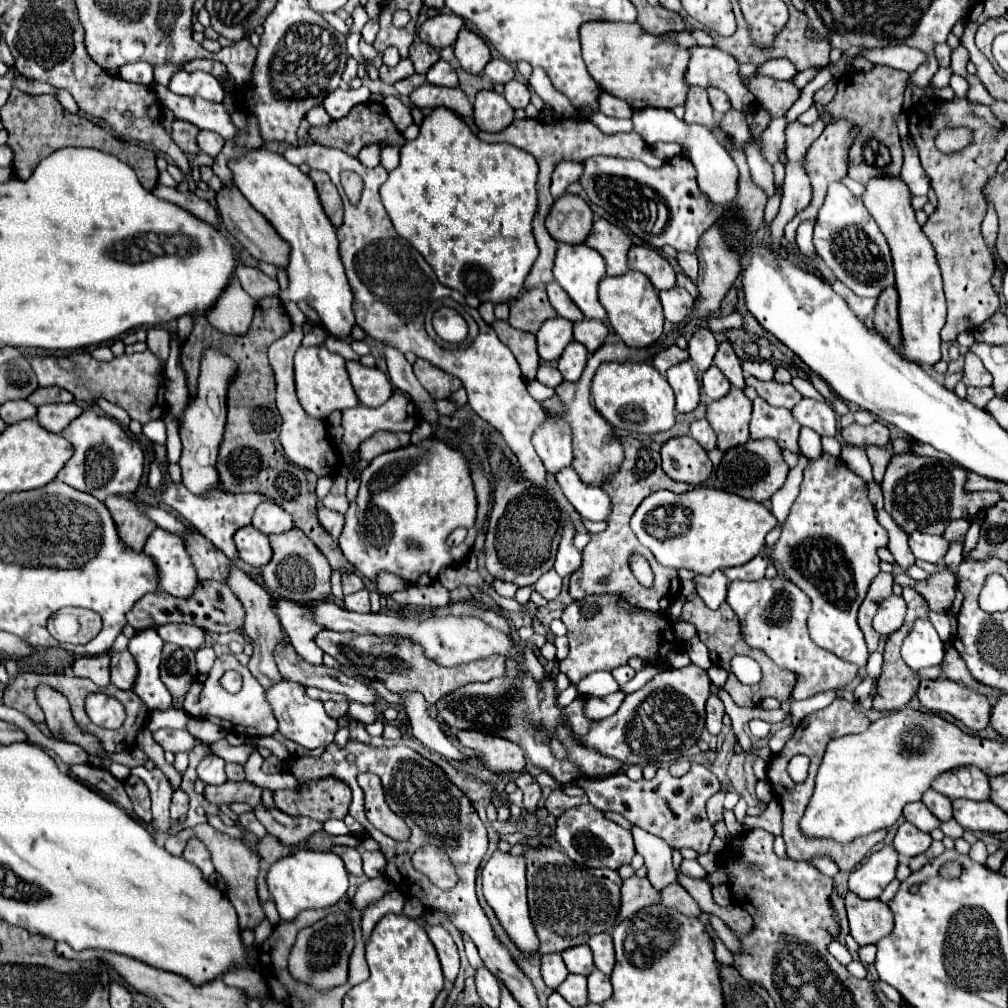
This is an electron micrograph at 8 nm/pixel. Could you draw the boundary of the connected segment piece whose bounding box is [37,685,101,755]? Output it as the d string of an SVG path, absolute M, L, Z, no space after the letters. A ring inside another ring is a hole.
M39 685L37 687L37 703L41 705L41 709L45 713L45 721L47 721L47 727L51 729L51 733L65 733L65 741L81 745L89 755L101 753L99 739L83 733L75 725L75 721L71 717L69 701L63 693L57 693L49 685Z

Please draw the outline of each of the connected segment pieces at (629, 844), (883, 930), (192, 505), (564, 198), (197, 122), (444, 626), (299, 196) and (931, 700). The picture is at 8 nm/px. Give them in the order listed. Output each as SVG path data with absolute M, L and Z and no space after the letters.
M589 803L579 805L579 807L571 807L557 819L555 839L561 845L561 849L567 853L569 859L573 859L579 865L587 865L587 867L619 869L621 865L631 863L631 859L635 855L631 831L619 827L613 821L607 821L603 817L603 813Z
M855 893L845 895L851 935L859 945L877 943L893 929L893 915L879 899L859 899Z
M177 483L167 485L167 489L163 491L163 501L173 511L177 511L189 525L193 525L205 539L209 539L219 551L223 551L229 557L229 561L239 559L237 547L233 543L233 533L241 527L251 525L253 511L259 503L263 503L263 501L277 503L271 497L265 497L263 493L237 493L237 495L233 495L223 489L213 489L207 497L199 497L199 495L189 493L189 489L185 489L185 485L177 485Z
M565 193L553 203L545 225L555 241L579 245L591 231L593 211L579 195Z
M167 93L165 107L169 107L173 111L173 115L177 119L189 121L199 129L209 129L209 131L217 131L223 139L231 139L235 137L237 129L231 123L229 113L225 111L225 107L221 103L211 103L205 99L191 99L191 97L179 97L175 93Z
M321 601L309 607L313 613L313 621L319 623L325 629L333 631L355 631L355 633L373 633L373 635L385 635L385 637L409 637L411 641L423 645L425 655L429 659L435 659L439 665L459 665L469 663L475 659L489 657L493 653L505 655L507 659L521 659L521 645L507 637L505 633L489 627L477 617L433 617L433 615L407 615L407 617L395 617L387 613L349 613L347 609L339 607L331 601Z
M265 147L249 149L239 159L231 159L229 169L233 173L233 185L291 245L291 259L287 269L289 287L281 291L281 301L305 301L311 309L317 311L323 325L333 335L349 335L355 323L351 311L353 293L339 259L335 227L319 203L313 181L299 167L285 161L283 155L271 153Z
M921 679L917 697L925 709L949 713L973 731L985 729L989 725L991 703L985 695L975 693L963 683L949 679Z

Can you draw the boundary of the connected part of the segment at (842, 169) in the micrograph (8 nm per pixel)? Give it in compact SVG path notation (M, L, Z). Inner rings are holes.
M839 119L839 121L829 121L825 131L821 133L821 137L817 137L817 141L809 147L809 155L805 155L805 173L809 175L811 179L811 187L813 187L813 199L809 203L807 209L803 209L801 213L797 213L797 217L787 223L785 227L785 241L789 245L795 243L795 235L797 235L797 227L803 223L803 221L817 221L817 213L825 201L825 193L827 193L827 187L829 183L833 181L841 181L843 177L847 177L847 165L849 165L849 145L853 145L853 137L857 137L857 125L853 125L851 121L845 121L845 119Z

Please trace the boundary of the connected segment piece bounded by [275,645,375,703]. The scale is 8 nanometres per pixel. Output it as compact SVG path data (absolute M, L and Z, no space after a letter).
M277 645L275 649L275 663L279 667L279 673L283 679L297 681L305 687L319 687L325 691L335 691L347 695L351 701L359 703L373 703L375 691L363 685L361 681L347 677L341 671L329 669L329 667L313 667L307 661L303 661L291 645Z

